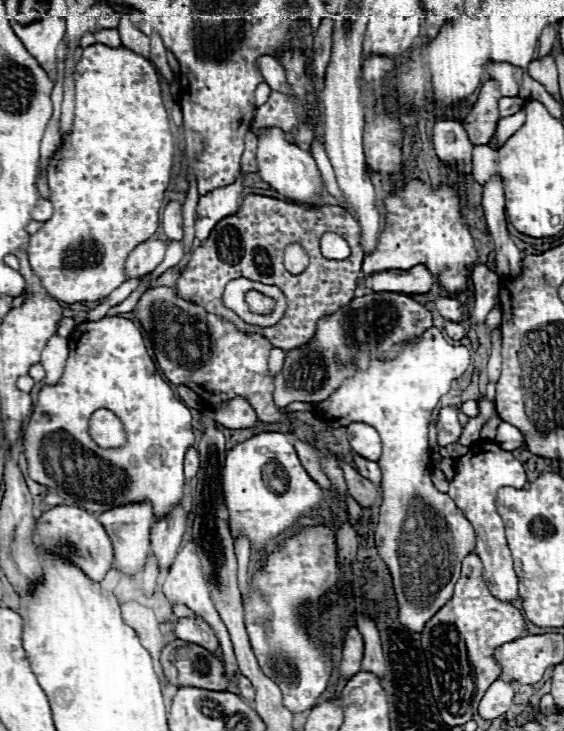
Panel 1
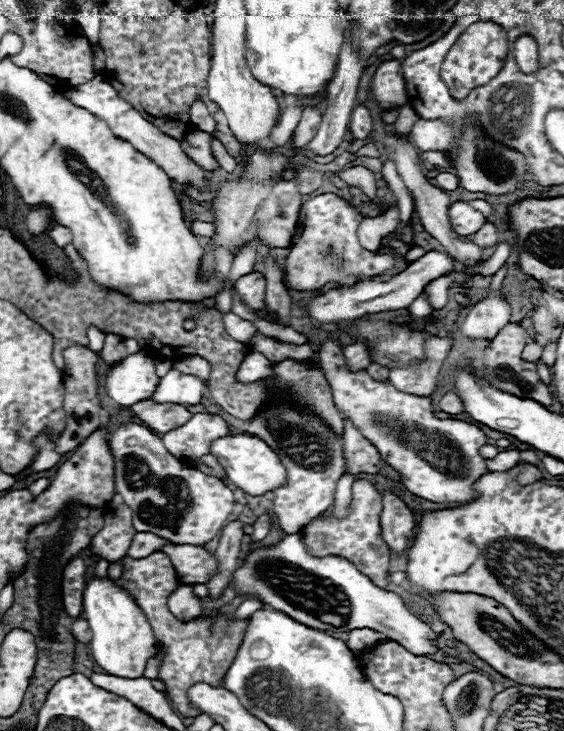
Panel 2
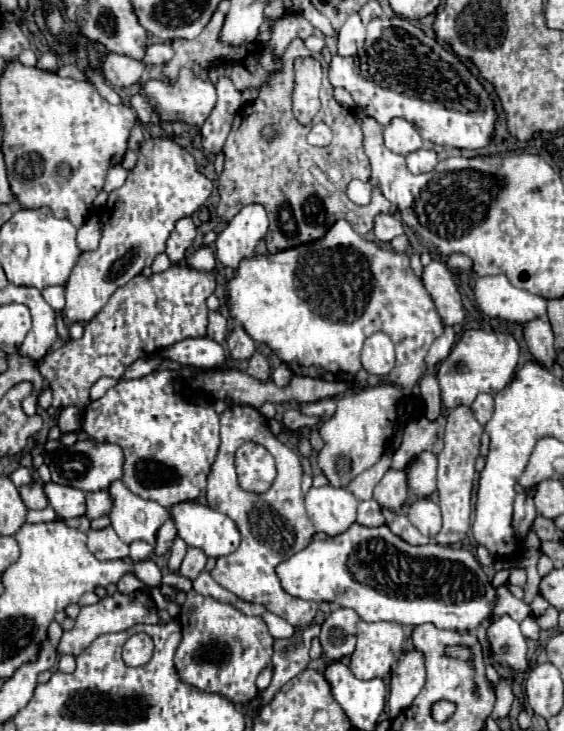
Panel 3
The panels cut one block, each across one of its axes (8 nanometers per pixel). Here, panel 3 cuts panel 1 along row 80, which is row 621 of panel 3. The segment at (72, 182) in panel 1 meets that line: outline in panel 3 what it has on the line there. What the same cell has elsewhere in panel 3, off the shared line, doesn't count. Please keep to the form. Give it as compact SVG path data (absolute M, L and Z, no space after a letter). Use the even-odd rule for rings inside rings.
M136 590L132 594L122 594L122 592L114 592L110 596L104 596L100 602L90 604L90 606L82 606L80 614L76 618L76 626L68 632L62 634L60 642L58 642L58 654L72 654L78 656L80 652L84 652L100 634L108 634L108 632L122 632L132 628L134 624L158 624L160 616L156 610L156 602L150 596L148 602L148 592L146 590Z

